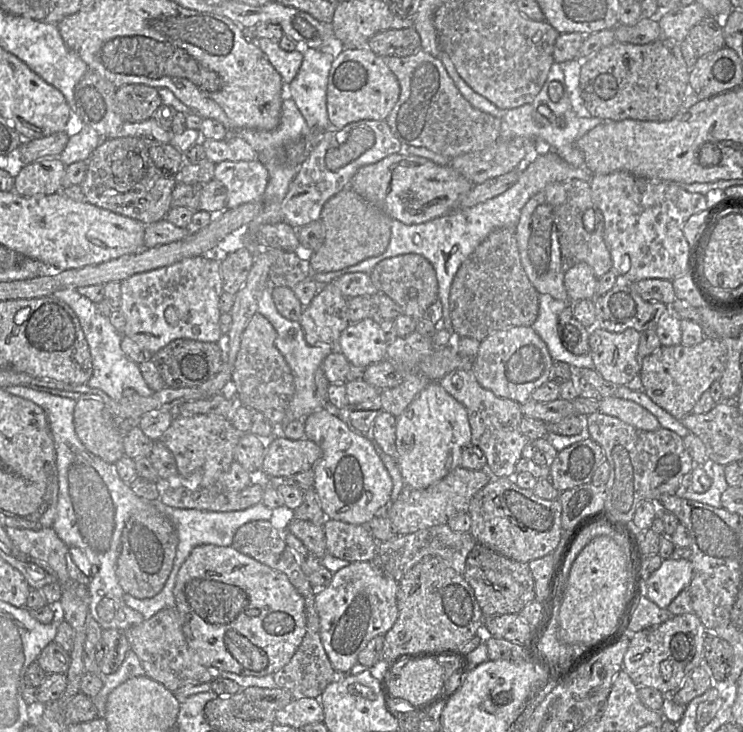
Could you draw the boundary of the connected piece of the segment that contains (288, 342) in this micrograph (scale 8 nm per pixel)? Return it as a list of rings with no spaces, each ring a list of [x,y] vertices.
[[[267,287],[263,291],[261,299],[258,302],[257,313],[260,313],[261,315],[263,315],[275,329],[277,333],[276,339],[274,341],[275,347],[282,354],[288,366],[290,367],[292,375],[293,375],[294,387],[295,387],[295,392],[293,396],[288,399],[288,407],[286,410],[285,418],[280,423],[280,425],[273,427],[272,437],[283,437],[282,430],[288,423],[294,420],[303,420],[309,414],[311,414],[312,412],[318,409],[325,409],[329,413],[338,417],[340,420],[346,423],[351,431],[353,431],[357,435],[362,435],[367,437],[371,441],[372,445],[374,446],[381,460],[383,461],[392,480],[393,488],[392,488],[392,493],[390,495],[389,501],[385,505],[380,507],[375,513],[376,517],[387,517],[387,513],[389,509],[391,508],[393,502],[398,498],[399,494],[406,486],[401,476],[396,459],[387,455],[381,449],[381,447],[378,445],[378,443],[376,442],[376,440],[374,439],[374,437],[372,436],[370,432],[363,432],[353,427],[349,419],[348,406],[339,409],[335,407],[334,405],[332,405],[329,401],[325,401],[324,403],[322,403],[315,395],[314,373],[316,369],[321,365],[323,359],[328,354],[331,353],[332,349],[329,346],[309,345],[306,342],[303,329],[301,325],[299,324],[299,322],[288,320],[284,318],[283,316],[281,316],[279,312],[277,311],[271,296],[271,287]]]

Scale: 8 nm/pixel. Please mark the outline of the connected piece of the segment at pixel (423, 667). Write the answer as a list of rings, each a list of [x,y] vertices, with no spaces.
[[[434,659],[406,660],[390,666],[381,685],[385,694],[400,705],[420,704],[442,690],[445,675],[450,674]]]

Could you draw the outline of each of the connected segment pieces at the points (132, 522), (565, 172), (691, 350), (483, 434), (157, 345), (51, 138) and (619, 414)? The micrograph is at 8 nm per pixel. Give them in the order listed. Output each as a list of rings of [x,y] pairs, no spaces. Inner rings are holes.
[[[145,505],[127,521],[122,532],[116,576],[124,592],[138,599],[155,597],[172,571],[178,546],[178,533],[172,522],[155,506]]]
[[[548,151],[537,156],[527,164],[517,181],[502,194],[477,204],[468,209],[457,209],[439,218],[421,224],[407,225],[391,219],[391,236],[386,250],[378,255],[365,259],[353,266],[334,272],[311,273],[309,279],[316,282],[320,288],[330,284],[334,279],[348,273],[367,273],[382,260],[400,254],[416,253],[426,258],[433,266],[438,281],[438,300],[442,304],[442,320],[440,326],[452,332],[449,309],[450,287],[462,262],[495,230],[501,228],[516,228],[521,210],[528,200],[541,191],[546,185],[554,182],[579,179],[590,182],[592,173],[584,166],[574,167],[558,154]]]
[[[706,337],[702,342],[684,346],[661,346],[643,358],[640,378],[643,391],[673,417],[681,420],[692,412],[701,395],[721,377],[726,364],[726,349],[717,337]]]
[[[457,369],[442,377],[439,384],[466,409],[471,428],[471,443],[479,447],[487,459],[487,466],[495,477],[508,477],[515,472],[515,464],[522,458],[524,446],[532,443],[544,455],[547,466],[550,467],[558,451],[541,438],[530,440],[520,432],[520,422],[523,418],[521,404],[511,399],[496,396],[482,387],[476,380],[471,369]]]
[[[214,255],[186,258],[170,266],[134,274],[121,281],[120,287],[121,301],[119,311],[125,319],[122,335],[131,338],[151,354],[156,353],[173,340],[181,338],[222,344],[224,335],[219,324],[221,314],[219,298],[223,292],[223,287],[220,261]],[[168,308],[173,308],[177,312],[178,321],[174,325],[166,320],[165,312]]]
[[[56,132],[45,137],[24,140],[19,146],[20,158],[24,164],[32,163],[45,157],[56,157],[64,150],[68,134]]]
[[[614,396],[601,397],[598,410],[639,430],[656,431],[661,428],[657,418],[651,412],[630,400]]]

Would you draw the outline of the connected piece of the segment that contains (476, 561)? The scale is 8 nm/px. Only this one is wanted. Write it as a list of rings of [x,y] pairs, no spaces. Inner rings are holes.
[[[477,543],[468,554],[463,577],[473,589],[475,598],[485,616],[518,614],[528,603],[535,599],[534,579],[528,563],[511,560],[482,544]]]

